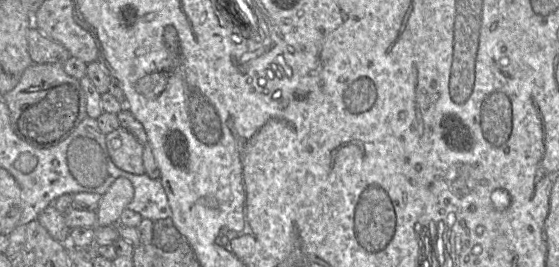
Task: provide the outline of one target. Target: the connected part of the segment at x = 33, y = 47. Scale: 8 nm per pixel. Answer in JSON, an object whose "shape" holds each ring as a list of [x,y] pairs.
{"shape":[[[34,25],[27,33],[27,41],[32,64],[64,64],[71,56],[63,45],[45,36]]]}

